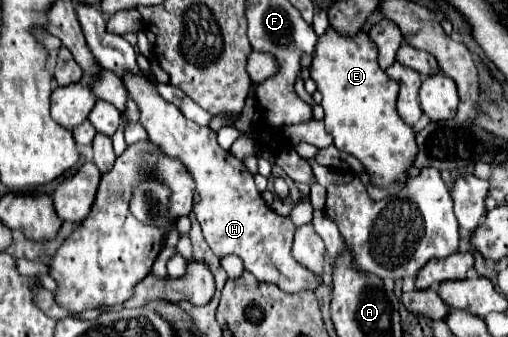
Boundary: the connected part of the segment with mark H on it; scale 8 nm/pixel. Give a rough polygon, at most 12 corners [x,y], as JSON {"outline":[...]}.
{"outline":[[124,75],[140,123],[196,183],[212,253],[286,293],[320,279],[290,253],[296,225],[268,209],[246,165]]}

